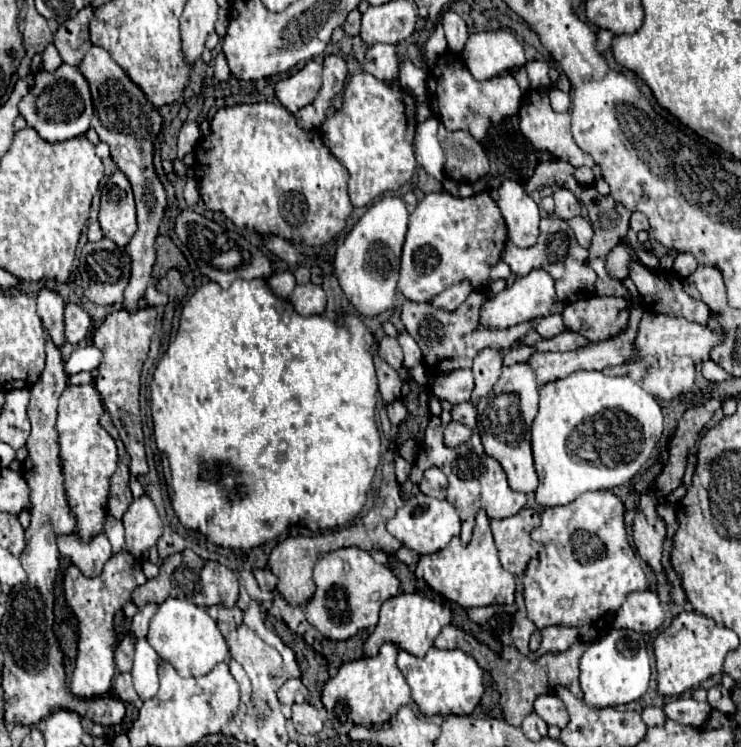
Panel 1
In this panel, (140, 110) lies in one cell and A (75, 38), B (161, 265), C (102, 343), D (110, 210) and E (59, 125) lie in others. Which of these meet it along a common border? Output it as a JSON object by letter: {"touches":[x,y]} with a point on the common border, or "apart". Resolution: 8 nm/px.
{"A":{"touches":[83,56]},"B":{"touches":[155,255]},"C":{"touches":[131,310]},"D":{"touches":[134,203]},"E":{"touches":[90,94]}}

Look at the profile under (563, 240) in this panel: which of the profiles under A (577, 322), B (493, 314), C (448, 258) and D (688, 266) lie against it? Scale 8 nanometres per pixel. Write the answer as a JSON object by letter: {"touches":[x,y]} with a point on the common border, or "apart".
{"A":{"touches":[580,300]},"B":{"touches":[549,274]},"C":{"touches":[503,249]},"D":"apart"}

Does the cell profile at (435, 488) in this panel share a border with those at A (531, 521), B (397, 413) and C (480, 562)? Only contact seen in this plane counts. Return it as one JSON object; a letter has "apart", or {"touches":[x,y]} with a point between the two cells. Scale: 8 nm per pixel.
{"A":"apart","B":"apart","C":"apart"}

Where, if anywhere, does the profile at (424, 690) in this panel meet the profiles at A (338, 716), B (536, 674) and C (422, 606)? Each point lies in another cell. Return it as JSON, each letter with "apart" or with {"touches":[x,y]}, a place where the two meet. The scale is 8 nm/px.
{"A":{"touches":[403,675]},"B":{"touches":[465,652]},"C":{"touches":[415,654]}}

